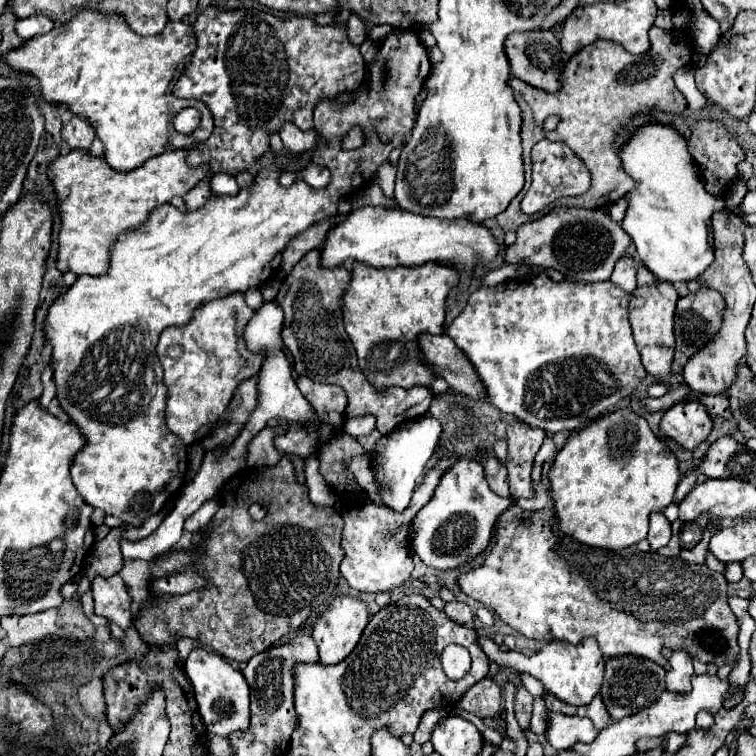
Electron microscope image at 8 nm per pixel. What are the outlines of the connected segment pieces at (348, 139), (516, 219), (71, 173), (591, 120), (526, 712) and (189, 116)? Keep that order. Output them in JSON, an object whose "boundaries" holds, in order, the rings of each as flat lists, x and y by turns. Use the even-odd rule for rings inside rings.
{"boundaries":[[[351,128,349,130,349,134,343,138,343,148,347,148,347,150,353,150,353,148,359,148,359,146,363,146,363,132,361,132,361,128]],[[519,194,517,198,513,198,511,204,509,204,509,208,497,216,497,222,499,222,499,226,501,226,503,230,517,230,521,224,533,220,533,216,527,216,525,212,521,212,521,208,519,208,521,196,523,196,523,194]],[[71,150,67,156,59,156,47,170,59,196,63,222,59,232,57,268,61,272,73,270,79,276,105,274,109,270,109,250,119,234,139,228,145,224,153,208,177,194,187,194,207,176,209,164,191,168,187,164,187,152,189,150,167,150,131,172,109,168,103,156,91,156,89,150]],[[657,26,651,28,651,48,641,56,633,56,621,48,621,44,613,44,607,40,597,40,577,52,563,70,561,90,549,94,545,90,533,88,523,80,511,78,509,84,515,94,515,102,521,108,523,124,521,124,521,142,523,142,523,164,525,172,531,170,529,152,533,144,541,138,561,140,565,142,589,168,593,176,593,184,589,192,577,198,561,200,563,206,581,206,581,208,601,208,611,206,621,196,629,194,637,184,633,178,623,172,619,148,615,146,617,132,625,128,637,114,645,114,649,110,663,110,681,114,687,108,685,96,673,82,673,74,679,68,687,68,693,62,693,40,687,30,661,30],[551,116,559,116,561,122,557,130,543,130,543,122]],[[523,686,517,688,517,694,515,694,515,718,517,718,519,726,521,726,521,730,529,728,531,710,533,710,533,696]],[[184,108,173,120,174,128,185,135,191,134,200,124,201,115,195,108]]]}

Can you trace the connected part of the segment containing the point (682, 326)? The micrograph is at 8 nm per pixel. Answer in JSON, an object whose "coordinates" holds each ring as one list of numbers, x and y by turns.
{"coordinates":[[709,288,679,298,675,310,675,338,677,338,675,364,677,366,683,366,695,352,699,352,705,344,709,344,709,340,713,340,713,336,723,326,723,312,725,312,725,298]]}

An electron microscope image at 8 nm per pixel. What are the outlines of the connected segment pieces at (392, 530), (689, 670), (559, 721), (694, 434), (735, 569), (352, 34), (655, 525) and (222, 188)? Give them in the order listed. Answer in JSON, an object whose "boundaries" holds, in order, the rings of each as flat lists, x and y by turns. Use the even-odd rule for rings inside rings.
{"boundaries":[[[443,460,425,476,425,480,415,488,413,498,409,506,405,508,405,512,393,512,391,508,377,506,371,500,365,500,341,512,341,518,345,522,343,542,341,542,345,550,345,558,341,562,341,574,353,590,373,592,373,594,389,592,393,588,403,586,411,578,413,556,411,556,411,546,409,546,409,528,413,526,413,518,417,516,419,508,423,508,431,500,443,472,449,466,451,462]],[[665,652,667,660,669,660,669,670,667,670,667,690,673,694,685,694,691,688,691,676,693,676,693,664,691,664,691,656,687,652]],[[549,712,547,740,553,748,567,750,575,742,593,742,595,738,597,738,597,728,589,718]],[[677,402,665,412,659,428,681,448,695,450,711,432,711,418,701,402]],[[733,562,727,564,724,576,729,583,739,581,743,577,742,563]],[[351,16,349,22,347,22,347,36,349,36,349,42,359,46,365,38,367,38,367,30,365,30,365,24,359,16]],[[655,512,651,516,651,528,649,528,649,536,647,536,651,550,657,550,665,544,669,544,671,540,671,522,663,516,663,512]],[[217,173,211,180,210,186,212,195,235,195,240,188,236,186,236,180,232,176,225,176,225,173]]]}

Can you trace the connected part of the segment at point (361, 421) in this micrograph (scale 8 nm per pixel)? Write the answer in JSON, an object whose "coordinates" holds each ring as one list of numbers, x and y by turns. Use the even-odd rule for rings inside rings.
{"coordinates":[[368,415,359,418,347,418,344,422,344,432,359,437,370,434,375,429,376,419,374,416]]}

